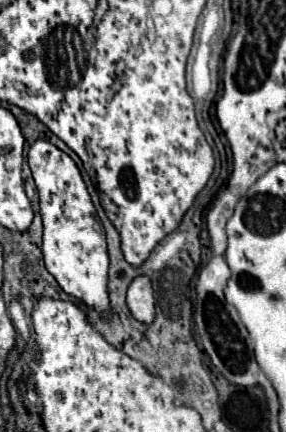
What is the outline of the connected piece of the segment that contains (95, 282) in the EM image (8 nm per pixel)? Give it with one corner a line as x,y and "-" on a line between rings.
37,139
27,153
27,163
31,167
41,201
43,217
41,249
47,271
55,277
55,281
67,295
95,309
99,315
109,317
111,315
111,305
107,297
109,257
105,231
75,161
67,153
59,151
53,143

